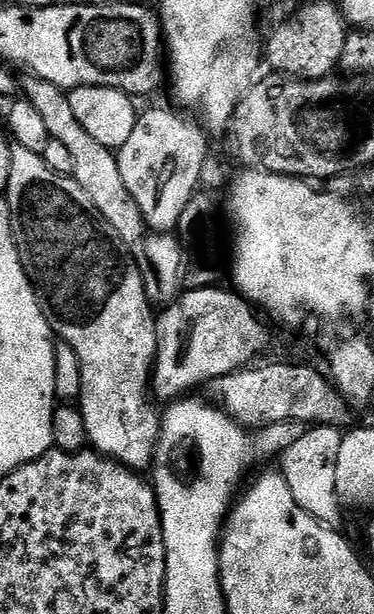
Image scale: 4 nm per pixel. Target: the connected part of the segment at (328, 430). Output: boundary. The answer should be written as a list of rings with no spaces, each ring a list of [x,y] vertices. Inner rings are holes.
[[[319,425],[301,432],[290,447],[286,447],[278,461],[279,472],[284,474],[290,487],[290,495],[319,525],[328,529],[339,530],[342,506],[337,490],[338,451],[342,446],[343,436],[336,427]]]

